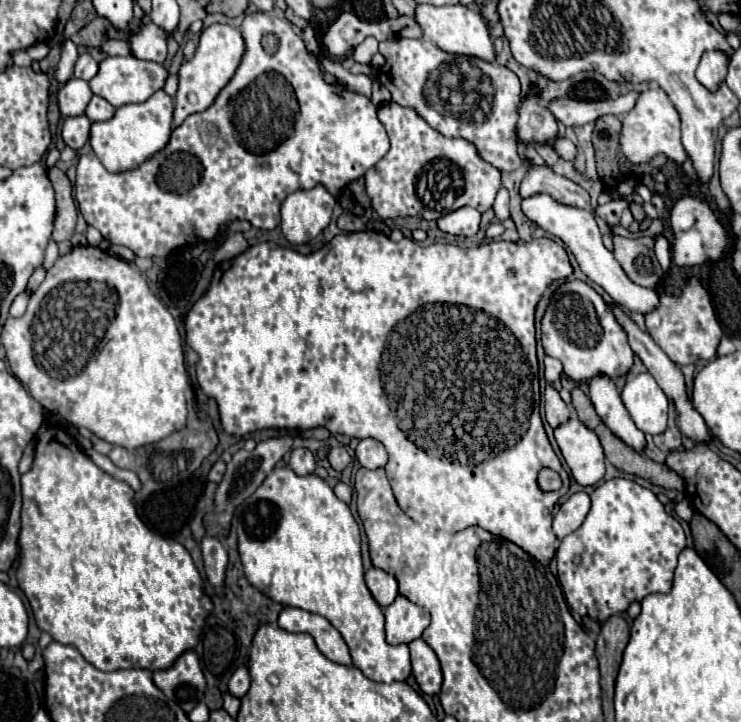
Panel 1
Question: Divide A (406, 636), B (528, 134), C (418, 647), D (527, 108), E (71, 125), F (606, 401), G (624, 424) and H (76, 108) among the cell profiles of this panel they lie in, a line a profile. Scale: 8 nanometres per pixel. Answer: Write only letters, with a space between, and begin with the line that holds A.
A
B D
C
E
F G
H

